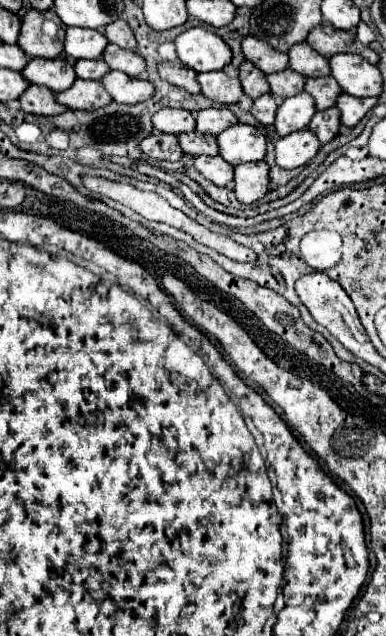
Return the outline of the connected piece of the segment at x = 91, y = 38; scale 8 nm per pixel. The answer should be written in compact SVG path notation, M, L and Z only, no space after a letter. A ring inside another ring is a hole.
M67 28L65 34L65 54L79 60L79 58L99 58L103 48L107 46L107 38L101 30L91 28Z

